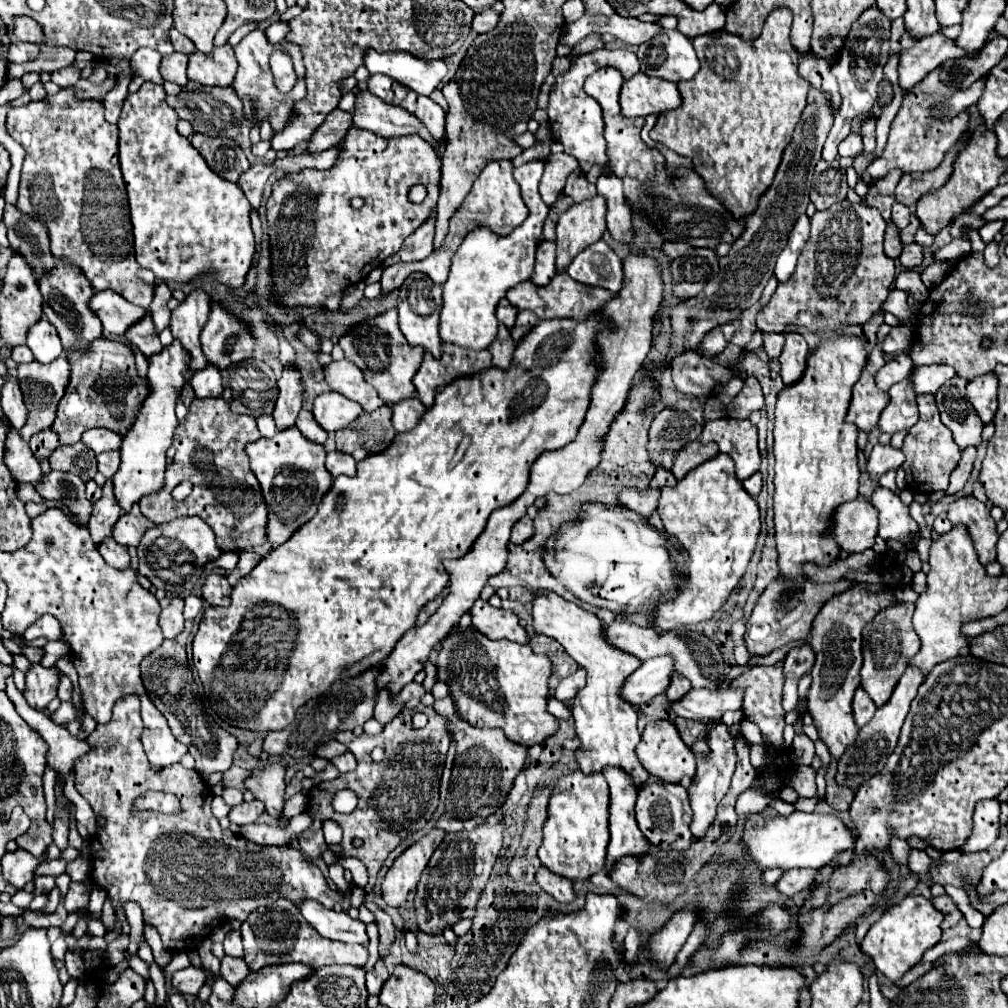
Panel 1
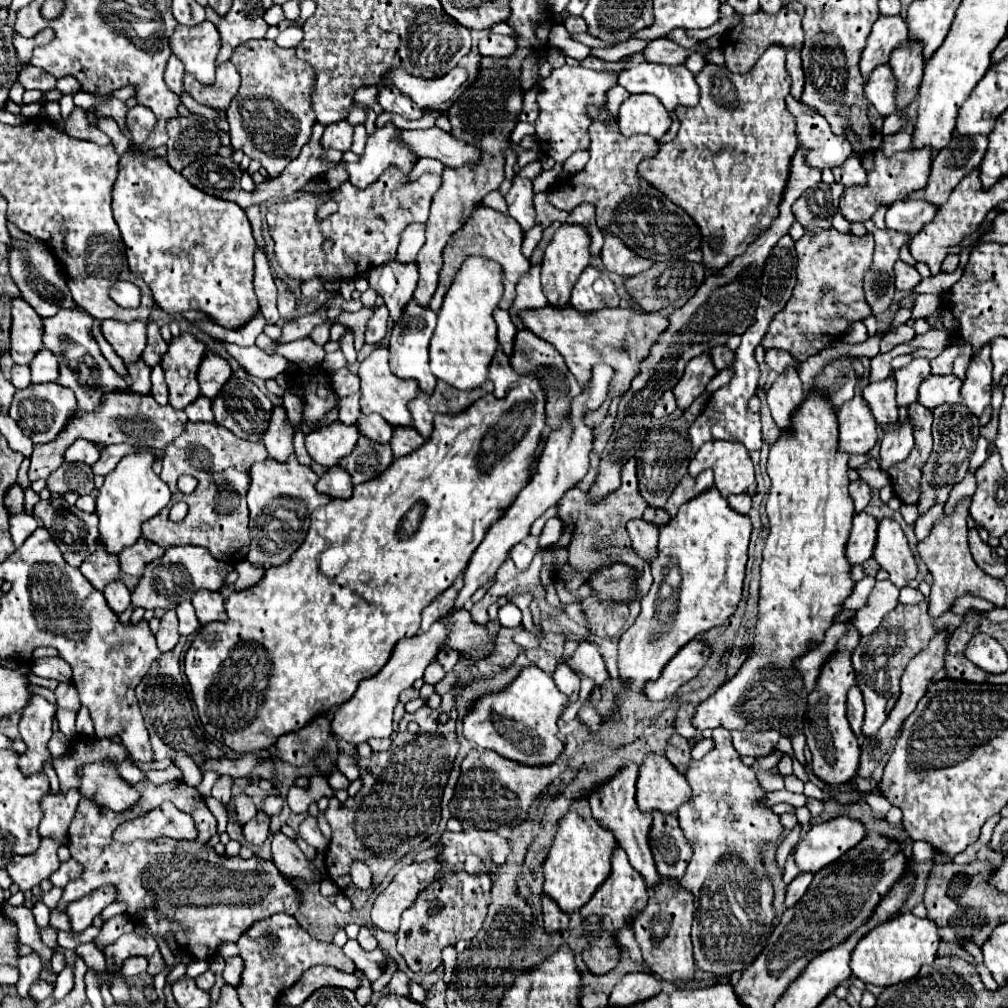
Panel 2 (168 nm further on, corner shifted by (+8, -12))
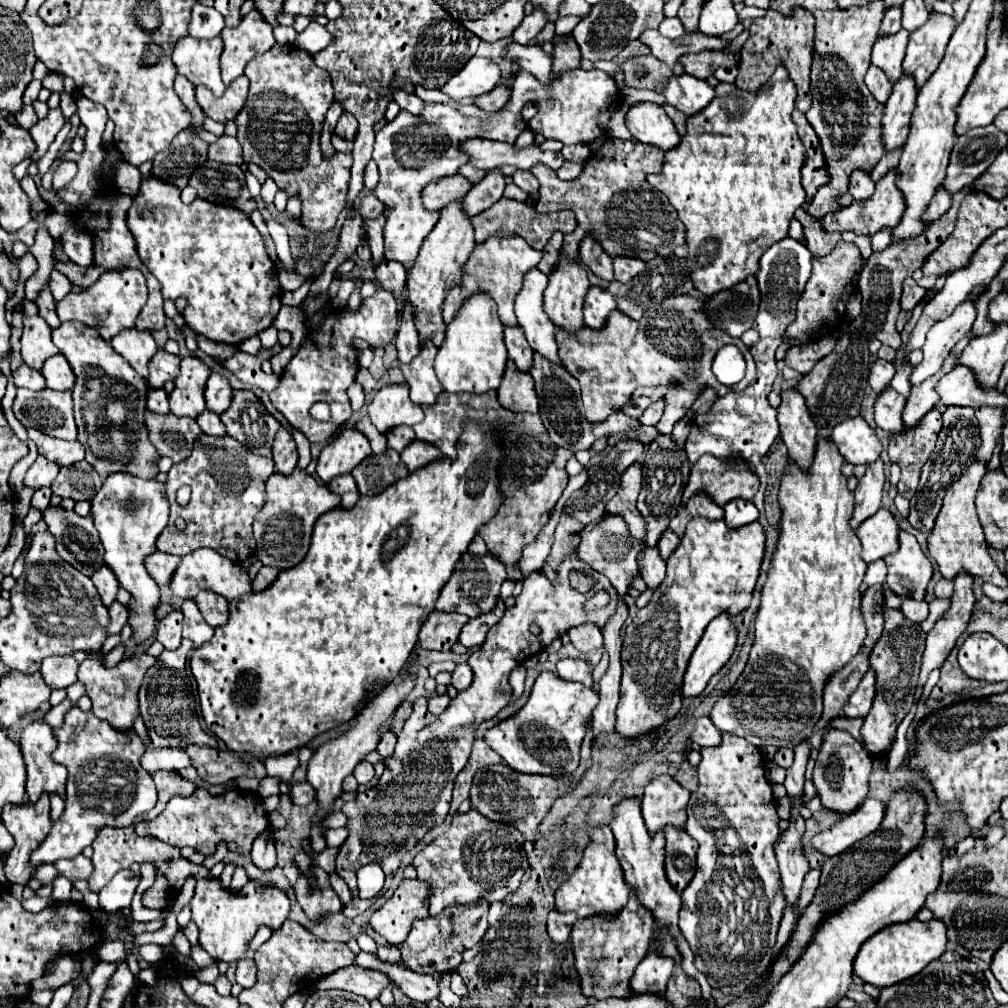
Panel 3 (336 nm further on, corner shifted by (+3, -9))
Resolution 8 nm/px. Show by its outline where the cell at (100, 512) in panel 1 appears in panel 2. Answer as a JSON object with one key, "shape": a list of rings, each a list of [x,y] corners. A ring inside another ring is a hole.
{"shape":[[[98,545],[96,553],[92,553],[80,565],[80,571],[98,591],[104,591],[108,583],[120,577],[120,563],[118,563],[118,557],[110,557],[110,553],[106,553],[106,549]]]}

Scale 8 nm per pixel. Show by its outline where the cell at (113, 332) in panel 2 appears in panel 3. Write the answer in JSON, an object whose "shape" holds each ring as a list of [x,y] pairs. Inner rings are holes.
{"shape":[[[137,328],[121,330],[115,338],[111,338],[111,346],[117,354],[121,354],[139,376],[147,378],[147,362],[157,352],[157,344],[151,336],[151,332],[143,332]]]}

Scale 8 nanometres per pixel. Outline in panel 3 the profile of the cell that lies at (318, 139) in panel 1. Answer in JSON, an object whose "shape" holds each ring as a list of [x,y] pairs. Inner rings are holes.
{"shape":[[[343,114],[335,126],[335,134],[345,140],[353,140],[357,134],[357,120],[351,114]]]}

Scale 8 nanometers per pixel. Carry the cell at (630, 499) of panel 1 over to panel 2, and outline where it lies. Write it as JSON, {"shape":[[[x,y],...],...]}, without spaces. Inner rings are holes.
{"shape":[[[630,521],[628,533],[630,533],[634,553],[642,561],[652,563],[658,555],[658,549],[656,549],[658,547],[658,529],[646,521]]]}

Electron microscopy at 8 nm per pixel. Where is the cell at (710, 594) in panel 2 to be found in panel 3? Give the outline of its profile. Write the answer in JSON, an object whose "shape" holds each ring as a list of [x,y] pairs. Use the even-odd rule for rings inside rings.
{"shape":[[[695,516],[687,524],[687,530],[679,546],[671,554],[671,558],[667,558],[665,580],[653,590],[651,602],[637,612],[637,616],[625,630],[621,650],[621,664],[623,664],[621,700],[617,706],[617,724],[615,724],[615,728],[621,732],[623,738],[635,738],[649,730],[661,728],[681,710],[681,680],[687,662],[691,658],[691,652],[695,650],[707,624],[713,618],[717,618],[719,614],[737,616],[749,606],[763,560],[763,550],[765,550],[765,532],[759,522],[751,522],[747,526],[741,526],[739,530],[731,530],[725,524],[725,520],[707,520],[703,516]]]}

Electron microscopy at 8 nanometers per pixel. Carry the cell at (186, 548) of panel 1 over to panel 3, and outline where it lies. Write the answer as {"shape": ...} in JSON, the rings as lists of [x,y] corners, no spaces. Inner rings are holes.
{"shape":[[[199,548],[181,558],[181,564],[177,566],[175,576],[169,582],[169,590],[181,598],[195,598],[199,590],[211,590],[211,592],[225,596],[227,600],[233,600],[233,598],[239,598],[251,592],[251,580],[247,572],[241,568],[241,564],[221,556],[219,552],[211,548]]]}

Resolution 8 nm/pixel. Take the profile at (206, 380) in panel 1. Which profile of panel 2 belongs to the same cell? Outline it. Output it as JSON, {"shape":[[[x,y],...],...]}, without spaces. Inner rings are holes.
{"shape":[[[198,397],[198,401],[194,401],[194,405],[188,405],[184,411],[192,423],[208,423],[214,421],[214,413],[210,405],[212,403],[206,401],[206,397]]]}

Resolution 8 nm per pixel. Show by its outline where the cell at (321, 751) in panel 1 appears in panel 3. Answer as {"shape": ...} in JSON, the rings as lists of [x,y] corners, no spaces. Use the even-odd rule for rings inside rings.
{"shape":[[[367,760],[359,762],[359,764],[355,766],[353,776],[357,778],[357,782],[359,782],[359,784],[369,784],[369,780],[373,778],[373,764],[371,764],[371,762],[367,762]]]}

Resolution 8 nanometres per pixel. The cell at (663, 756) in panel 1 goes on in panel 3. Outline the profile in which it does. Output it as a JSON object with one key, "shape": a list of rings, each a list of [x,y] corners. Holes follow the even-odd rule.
{"shape":[[[663,774],[653,778],[645,786],[643,794],[643,820],[647,824],[647,830],[653,834],[657,828],[663,828],[667,824],[683,826],[685,824],[685,806],[691,792],[683,788],[673,776]]]}

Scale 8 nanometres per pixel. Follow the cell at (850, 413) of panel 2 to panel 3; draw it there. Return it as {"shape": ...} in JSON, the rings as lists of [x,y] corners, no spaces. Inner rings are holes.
{"shape":[[[863,416],[845,418],[835,426],[831,440],[837,444],[845,462],[853,464],[871,464],[883,450],[875,428],[871,428]]]}

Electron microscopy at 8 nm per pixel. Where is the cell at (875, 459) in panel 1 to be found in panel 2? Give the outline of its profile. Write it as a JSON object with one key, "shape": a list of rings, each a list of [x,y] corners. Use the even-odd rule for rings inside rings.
{"shape":[[[906,417],[894,431],[884,433],[882,439],[890,439],[890,449],[882,449],[882,469],[888,469],[890,465],[906,459],[910,455],[910,449],[914,447],[914,437],[912,437],[912,421]]]}

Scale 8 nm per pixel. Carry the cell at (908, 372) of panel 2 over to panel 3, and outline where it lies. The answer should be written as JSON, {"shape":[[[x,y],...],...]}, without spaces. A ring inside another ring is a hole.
{"shape":[[[985,288],[973,290],[971,298],[965,300],[963,304],[957,306],[957,310],[937,322],[929,334],[927,334],[927,342],[921,348],[923,350],[923,362],[913,366],[913,372],[909,376],[911,386],[919,386],[923,380],[935,376],[941,368],[943,368],[943,358],[947,358],[947,354],[951,352],[951,348],[971,330],[971,324],[975,320],[975,308],[973,308],[973,300],[983,292]]]}

